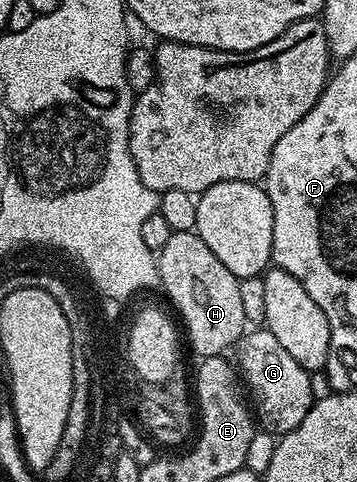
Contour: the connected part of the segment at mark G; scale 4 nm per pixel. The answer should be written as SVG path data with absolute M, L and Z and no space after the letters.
M250 329L236 344L236 367L240 378L252 400L257 422L263 432L270 432L281 437L296 429L304 417L308 417L308 409L314 404L316 392L311 372L306 371L291 355L280 346L280 341L272 337L265 329Z

